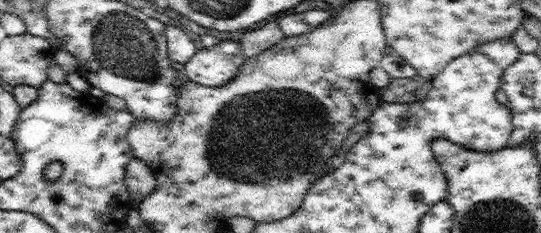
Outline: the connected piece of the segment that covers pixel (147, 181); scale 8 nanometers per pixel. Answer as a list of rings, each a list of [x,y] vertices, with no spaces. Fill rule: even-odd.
[[[135,157],[126,165],[125,181],[135,208],[151,195],[156,186],[154,170]]]

